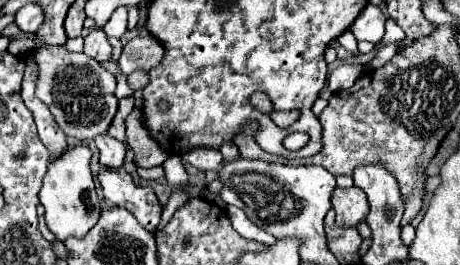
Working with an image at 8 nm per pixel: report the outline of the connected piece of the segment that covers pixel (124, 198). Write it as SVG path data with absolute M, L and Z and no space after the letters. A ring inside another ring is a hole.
M101 168L99 182L109 202L127 208L147 232L157 232L163 206L159 204L151 186L137 186L125 168L119 168L119 172Z

